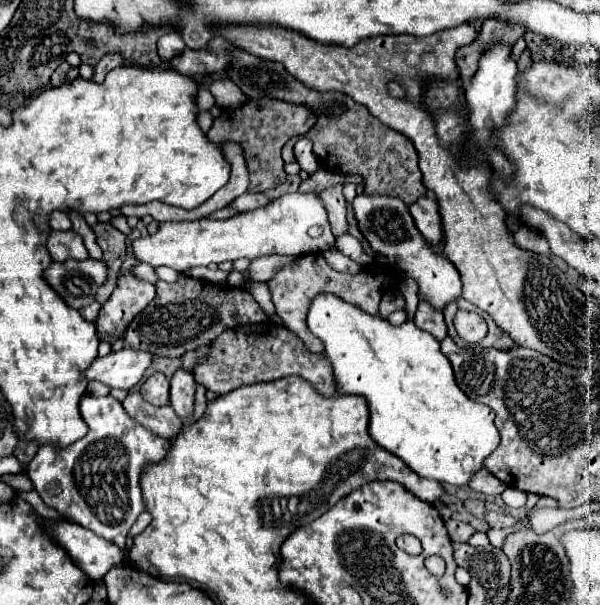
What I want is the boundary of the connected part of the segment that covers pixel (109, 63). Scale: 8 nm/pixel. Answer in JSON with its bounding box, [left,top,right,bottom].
[91,55,125,83]

